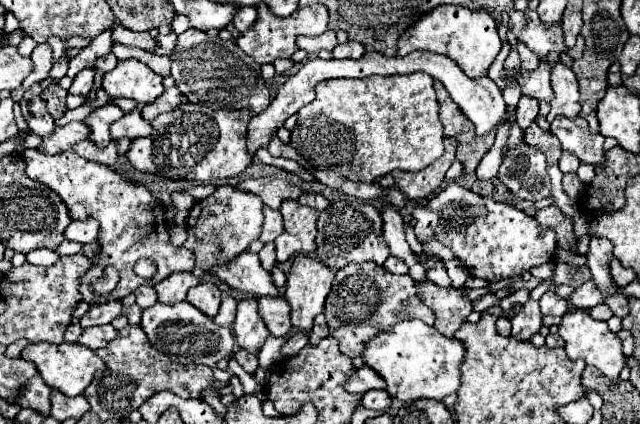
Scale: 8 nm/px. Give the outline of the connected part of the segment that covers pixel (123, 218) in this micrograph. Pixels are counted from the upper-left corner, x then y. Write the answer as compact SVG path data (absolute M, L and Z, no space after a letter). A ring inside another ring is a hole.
M28 149L28 151L24 151L24 161L26 161L26 175L30 179L46 185L48 189L56 191L62 197L62 201L66 203L68 213L74 221L98 219L98 223L100 223L100 231L96 237L98 263L94 263L94 267L82 277L82 285L80 285L80 293L86 303L92 305L92 303L120 301L122 297L134 293L140 285L148 285L148 283L156 285L176 271L194 269L194 253L190 253L186 247L174 247L170 243L166 209L158 201L158 197L154 197L150 193L150 189L146 185L140 185L140 183L124 177L120 171L116 171L112 167L86 161L80 155L76 155L72 149L58 153L58 155L44 155L44 153L38 153L36 149ZM140 257L150 257L156 261L158 273L154 275L154 279L148 281L134 273L132 267ZM108 265L112 265L120 271L120 281L110 295L98 297L90 291L90 283L94 279L100 279L102 269Z

